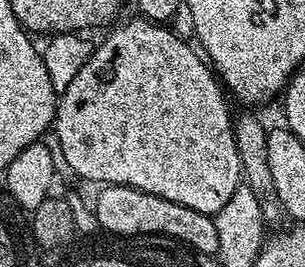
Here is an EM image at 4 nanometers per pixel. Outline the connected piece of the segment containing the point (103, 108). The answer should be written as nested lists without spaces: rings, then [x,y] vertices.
[[[143,18],[135,19],[126,21],[121,28],[114,29],[101,44],[97,43],[93,47],[92,56],[78,71],[77,77],[70,82],[64,92],[59,93],[54,130],[62,146],[63,163],[68,164],[74,175],[81,176],[84,180],[93,180],[96,186],[130,186],[146,194],[158,194],[158,198],[170,198],[170,202],[178,202],[178,206],[190,206],[190,210],[212,216],[218,210],[222,210],[226,202],[230,202],[230,194],[234,194],[234,190],[242,182],[238,146],[234,138],[234,116],[233,113],[228,113],[228,104],[224,101],[225,89],[215,71],[206,63],[205,57],[191,43],[188,45],[182,37],[175,36],[163,23]]]

